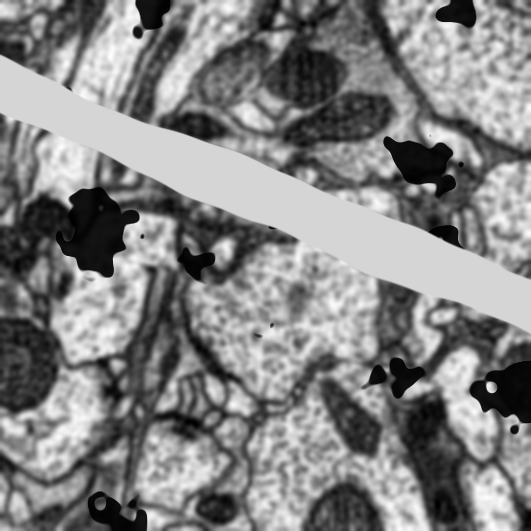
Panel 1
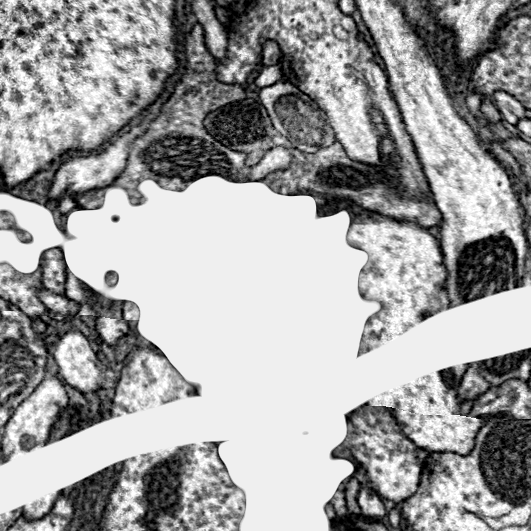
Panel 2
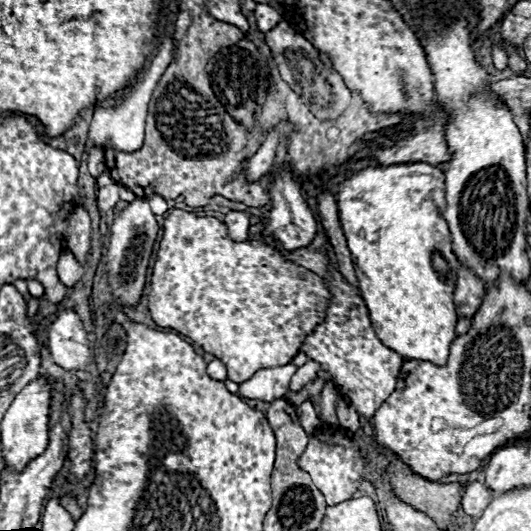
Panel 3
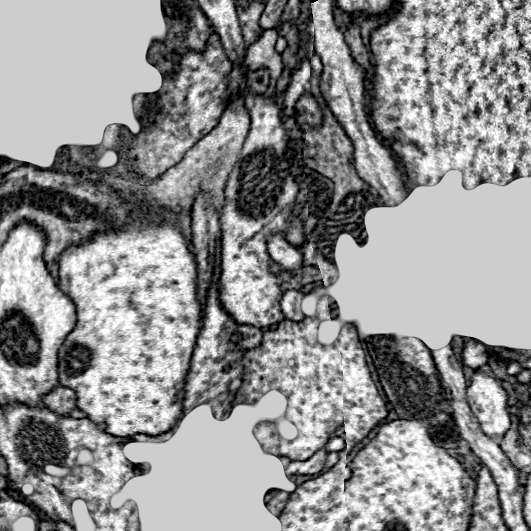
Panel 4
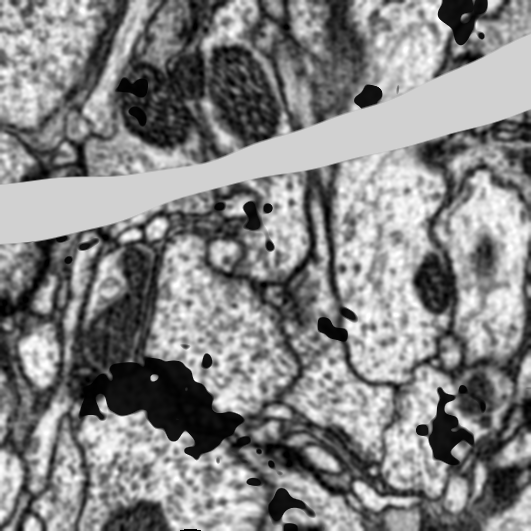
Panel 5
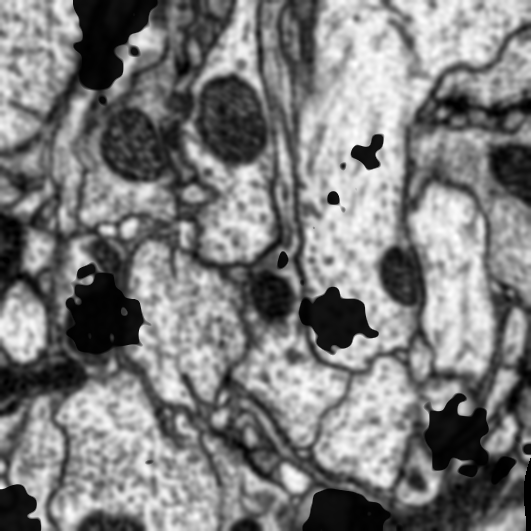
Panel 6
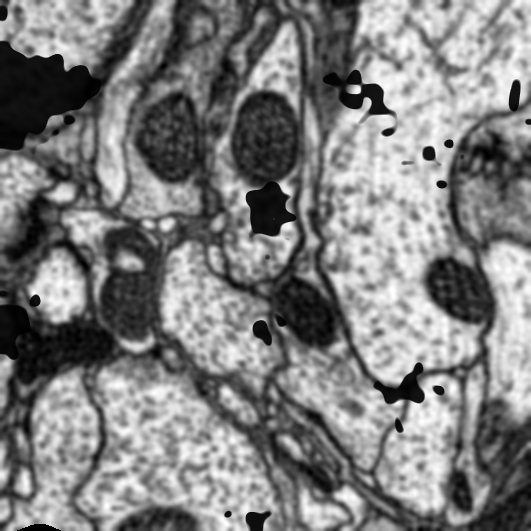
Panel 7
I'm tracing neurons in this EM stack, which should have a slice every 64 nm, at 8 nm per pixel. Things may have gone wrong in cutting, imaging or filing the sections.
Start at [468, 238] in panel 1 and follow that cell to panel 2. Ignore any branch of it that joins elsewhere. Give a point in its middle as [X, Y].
[54, 259]

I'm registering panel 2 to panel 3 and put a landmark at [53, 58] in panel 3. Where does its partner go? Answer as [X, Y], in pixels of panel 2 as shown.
[33, 98]

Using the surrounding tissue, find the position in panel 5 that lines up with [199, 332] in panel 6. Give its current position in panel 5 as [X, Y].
[229, 361]

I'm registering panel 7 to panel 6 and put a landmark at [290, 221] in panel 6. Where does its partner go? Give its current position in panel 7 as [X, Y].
[313, 227]

